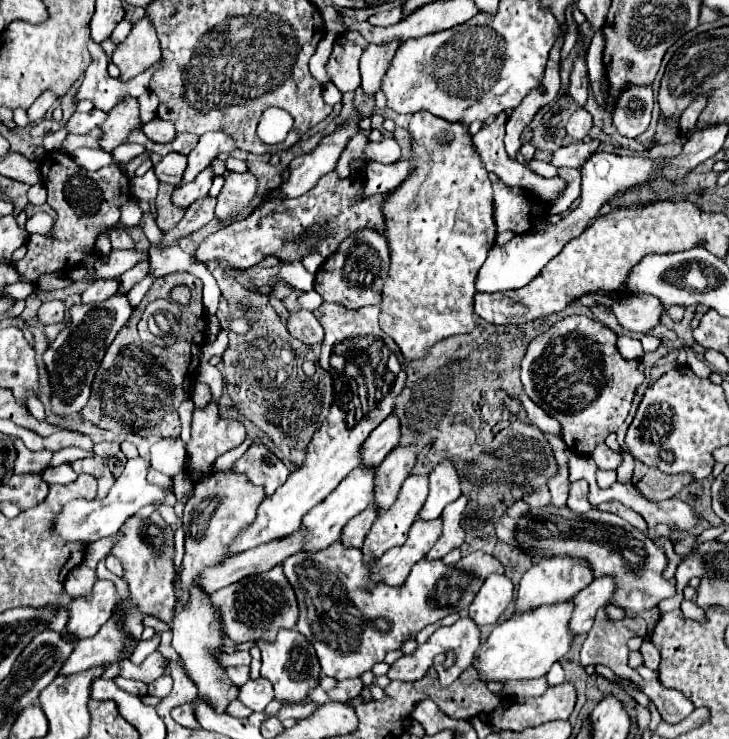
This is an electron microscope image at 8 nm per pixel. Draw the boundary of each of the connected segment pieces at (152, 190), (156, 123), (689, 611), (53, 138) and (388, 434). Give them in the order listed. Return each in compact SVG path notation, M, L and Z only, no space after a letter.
M153 168L147 170L145 176L133 178L133 184L131 186L133 186L133 196L137 196L137 198L141 198L145 202L155 202L157 188L159 188L159 180L157 180Z
M155 118L155 120L151 120L143 126L145 134L155 142L169 142L173 138L171 128L173 128L171 122L165 122L165 120L159 120L159 118Z
M683 600L681 603L681 611L686 618L694 619L699 622L706 621L704 610L698 607L693 601Z
M61 128L61 130L57 130L57 132L51 132L45 140L43 140L43 148L47 148L49 152L51 150L61 150L61 144L63 144L63 140L67 138L67 130L65 128Z
M389 414L363 444L363 466L379 466L383 458L399 444L401 424L399 416Z

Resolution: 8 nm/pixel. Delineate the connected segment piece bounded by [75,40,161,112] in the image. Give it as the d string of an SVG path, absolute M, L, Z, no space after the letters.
M89 40L87 48L91 52L93 62L89 64L89 68L83 74L83 84L79 86L75 94L75 104L87 98L95 104L95 108L109 112L123 96L141 96L143 92L147 92L149 78L153 76L155 70L161 68L161 60L159 60L155 66L147 68L145 72L132 78L131 82L121 82L107 74L107 56L101 44L95 40Z

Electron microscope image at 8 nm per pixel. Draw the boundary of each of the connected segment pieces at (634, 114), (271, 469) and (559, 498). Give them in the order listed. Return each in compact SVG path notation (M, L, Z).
M627 88L619 100L615 100L613 126L627 138L643 134L651 120L651 92L649 88Z
M253 444L239 458L239 462L235 464L235 472L245 474L257 486L263 486L267 496L271 496L291 474L289 468L261 444Z
M567 466L559 467L559 476L555 476L551 482L549 482L549 490L551 490L551 504L555 508L563 508L567 504L567 498L569 498L569 488L571 488L571 482L569 482L569 472Z

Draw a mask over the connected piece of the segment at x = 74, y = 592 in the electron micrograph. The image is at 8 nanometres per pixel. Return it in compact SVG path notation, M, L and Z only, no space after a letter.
M85 564L73 568L65 580L65 594L69 598L75 598L75 596L91 596L91 588L93 588L93 582L95 582L97 574L95 570L87 568Z

